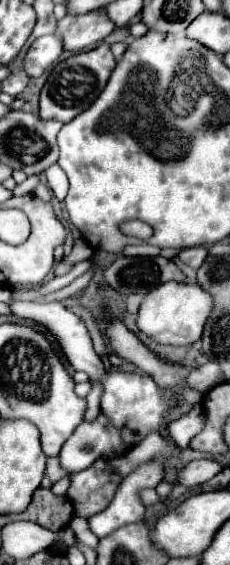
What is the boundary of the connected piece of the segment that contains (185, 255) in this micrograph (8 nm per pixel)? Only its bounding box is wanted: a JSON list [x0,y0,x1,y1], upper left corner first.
[178,246,208,270]

